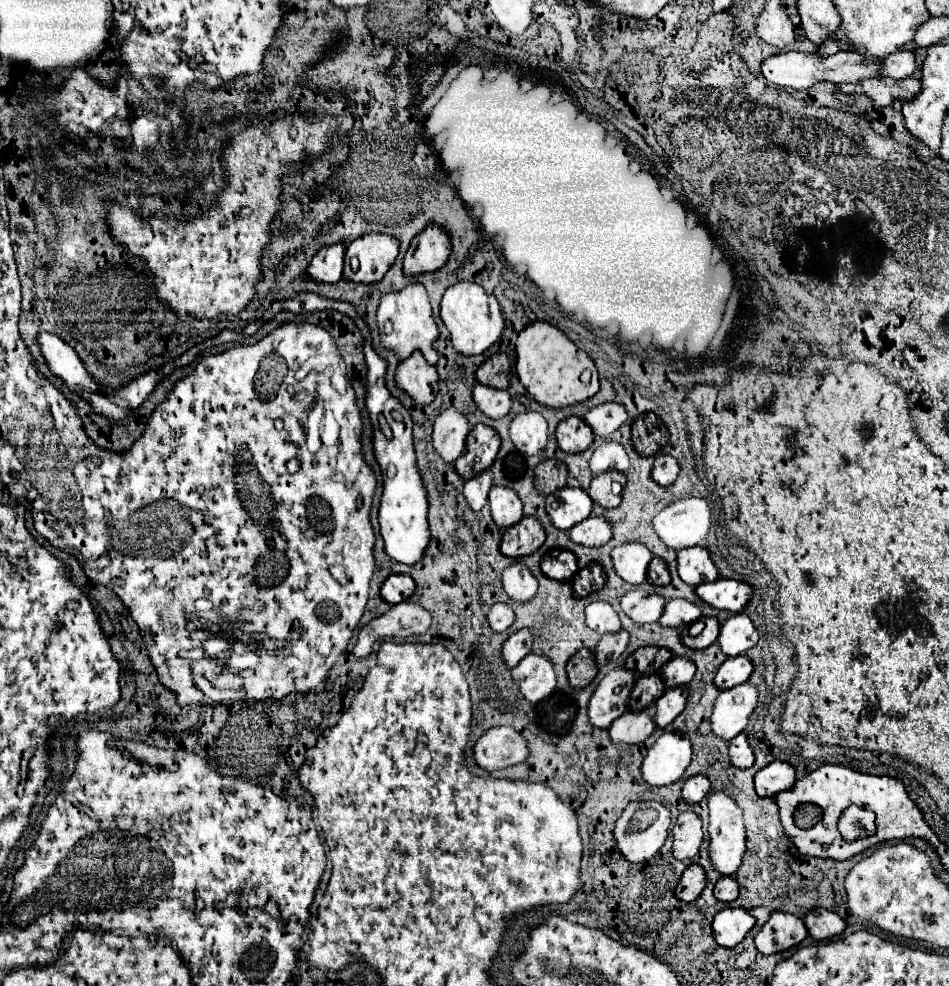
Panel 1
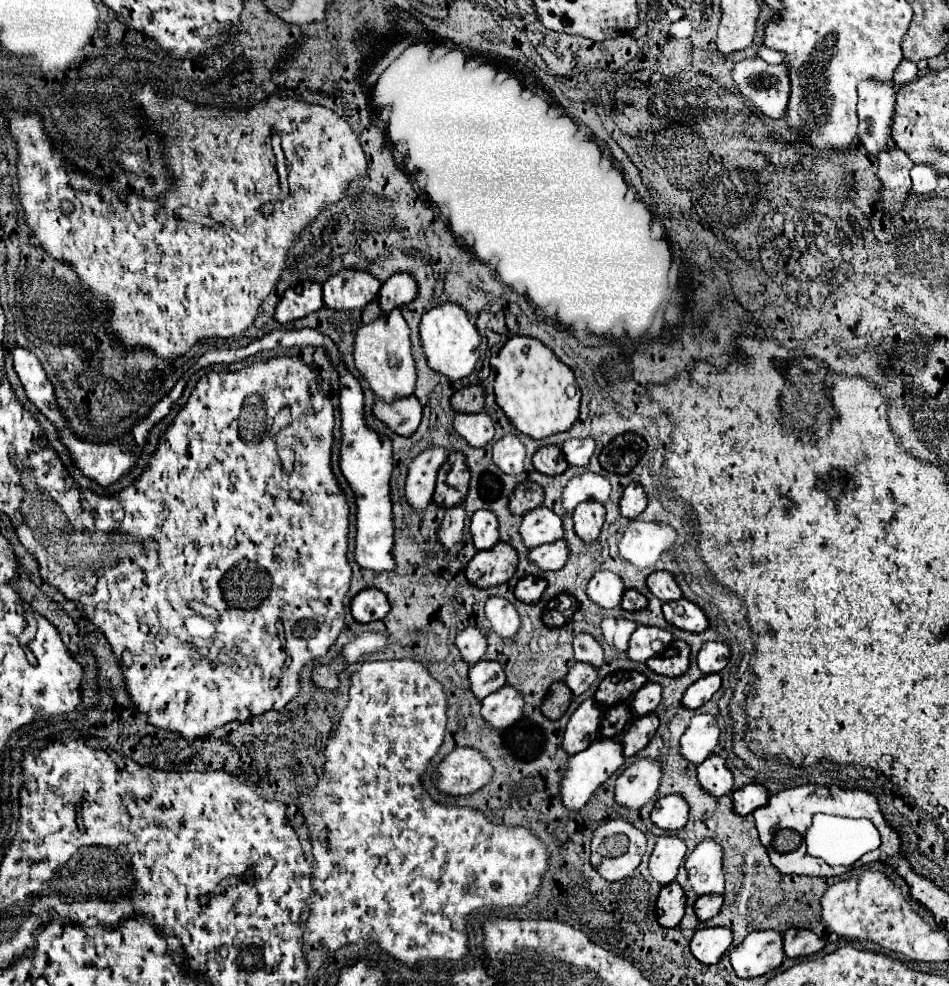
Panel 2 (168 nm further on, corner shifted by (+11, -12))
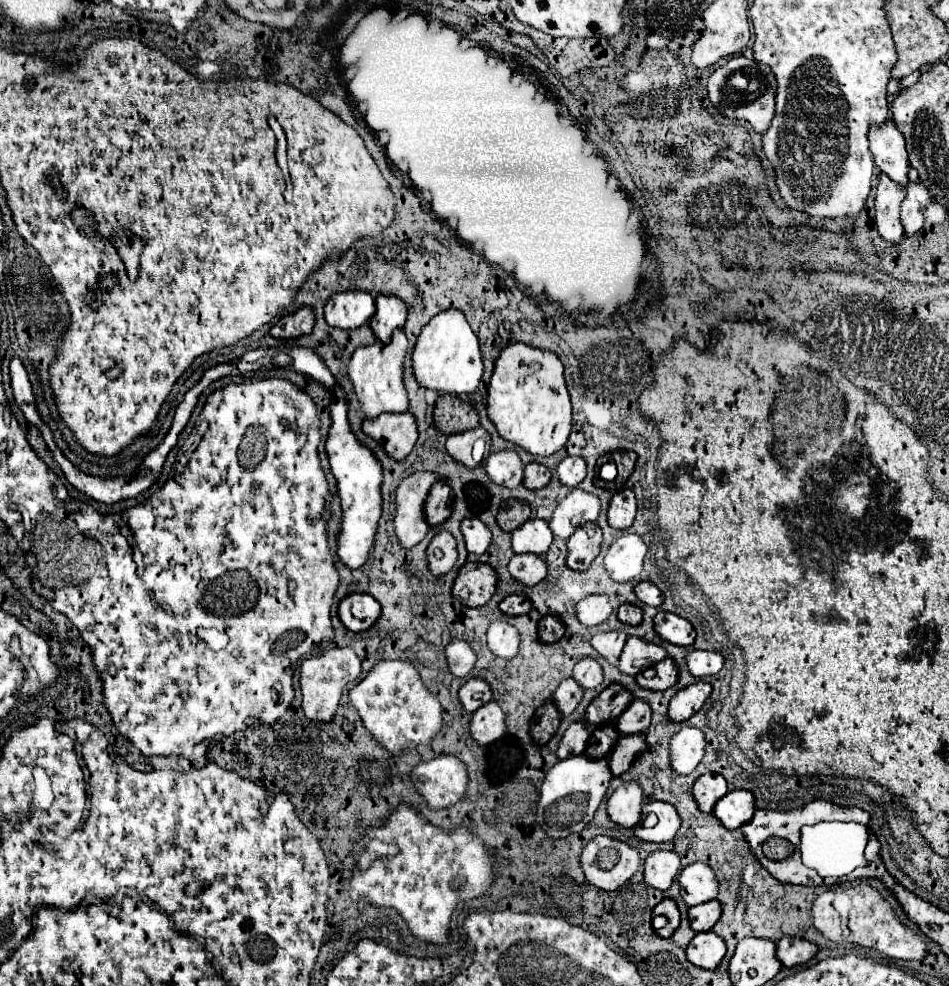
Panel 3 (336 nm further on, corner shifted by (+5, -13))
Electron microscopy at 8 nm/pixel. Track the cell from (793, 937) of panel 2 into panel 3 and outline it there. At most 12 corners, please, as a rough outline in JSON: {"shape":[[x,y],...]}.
{"shape":[[786,937],[776,953],[784,967],[804,965],[818,953],[806,939]]}

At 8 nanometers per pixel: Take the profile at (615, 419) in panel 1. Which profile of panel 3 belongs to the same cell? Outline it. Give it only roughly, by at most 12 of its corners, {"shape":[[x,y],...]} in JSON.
{"shape":[[564,457],[556,469],[558,479],[578,487],[586,477],[584,457]]}

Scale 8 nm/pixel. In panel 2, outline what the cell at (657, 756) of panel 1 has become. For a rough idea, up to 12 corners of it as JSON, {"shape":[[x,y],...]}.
{"shape":[[642,758],[616,780],[614,802],[640,810],[656,796],[660,762]]}

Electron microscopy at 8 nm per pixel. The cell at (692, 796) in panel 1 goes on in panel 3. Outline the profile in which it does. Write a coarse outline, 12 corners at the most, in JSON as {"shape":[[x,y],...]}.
{"shape":[[650,801],[642,813],[658,815],[656,827],[636,827],[636,837],[672,841],[682,825],[676,807]]}

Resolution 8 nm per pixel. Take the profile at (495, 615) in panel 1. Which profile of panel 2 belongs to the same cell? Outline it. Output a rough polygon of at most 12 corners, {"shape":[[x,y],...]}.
{"shape":[[478,628],[456,636],[456,648],[470,666],[482,660],[486,636]]}

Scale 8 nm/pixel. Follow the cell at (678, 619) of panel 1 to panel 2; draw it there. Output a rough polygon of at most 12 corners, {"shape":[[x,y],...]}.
{"shape":[[638,626],[628,658],[646,662],[672,642],[668,630]]}

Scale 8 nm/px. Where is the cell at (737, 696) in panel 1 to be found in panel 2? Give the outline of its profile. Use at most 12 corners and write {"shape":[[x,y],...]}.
{"shape":[[696,714],[680,738],[680,754],[700,764],[720,730],[712,714]]}

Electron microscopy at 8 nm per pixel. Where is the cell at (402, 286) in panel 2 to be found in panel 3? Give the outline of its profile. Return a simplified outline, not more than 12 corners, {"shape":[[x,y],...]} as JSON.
{"shape":[[396,295],[376,297],[370,327],[380,341],[390,341],[404,327],[406,303]]}

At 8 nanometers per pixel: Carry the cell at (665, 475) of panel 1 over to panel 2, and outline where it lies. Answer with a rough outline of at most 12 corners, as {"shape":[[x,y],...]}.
{"shape":[[630,482],[620,498],[620,516],[634,520],[646,508],[646,492]]}

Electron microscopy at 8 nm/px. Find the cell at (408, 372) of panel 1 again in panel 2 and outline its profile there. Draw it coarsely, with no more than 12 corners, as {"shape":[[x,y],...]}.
{"shape":[[416,396],[376,400],[374,418],[398,436],[412,436],[422,418]]}

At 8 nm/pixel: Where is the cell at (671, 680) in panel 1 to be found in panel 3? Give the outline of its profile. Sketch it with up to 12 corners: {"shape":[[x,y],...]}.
{"shape":[[636,699],[618,717],[624,735],[650,727],[650,705]]}

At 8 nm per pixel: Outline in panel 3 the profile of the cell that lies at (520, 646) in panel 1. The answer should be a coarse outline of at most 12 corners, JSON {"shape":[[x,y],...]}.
{"shape":[[472,677],[460,687],[464,709],[474,713],[492,699],[488,681]]}

